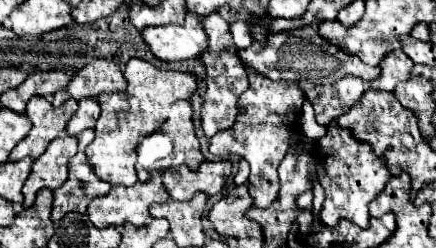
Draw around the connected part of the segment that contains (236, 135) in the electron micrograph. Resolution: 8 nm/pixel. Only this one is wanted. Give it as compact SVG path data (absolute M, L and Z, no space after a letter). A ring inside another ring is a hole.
M246 66L246 72L248 72L250 88L242 92L238 98L236 122L230 130L222 130L210 138L210 152L218 158L228 154L240 154L250 164L248 186L250 186L254 204L260 208L266 208L278 196L280 182L278 182L276 170L288 150L292 122L296 122L300 114L304 92L300 90L296 82L274 82L262 74L256 74L256 70L248 66Z

